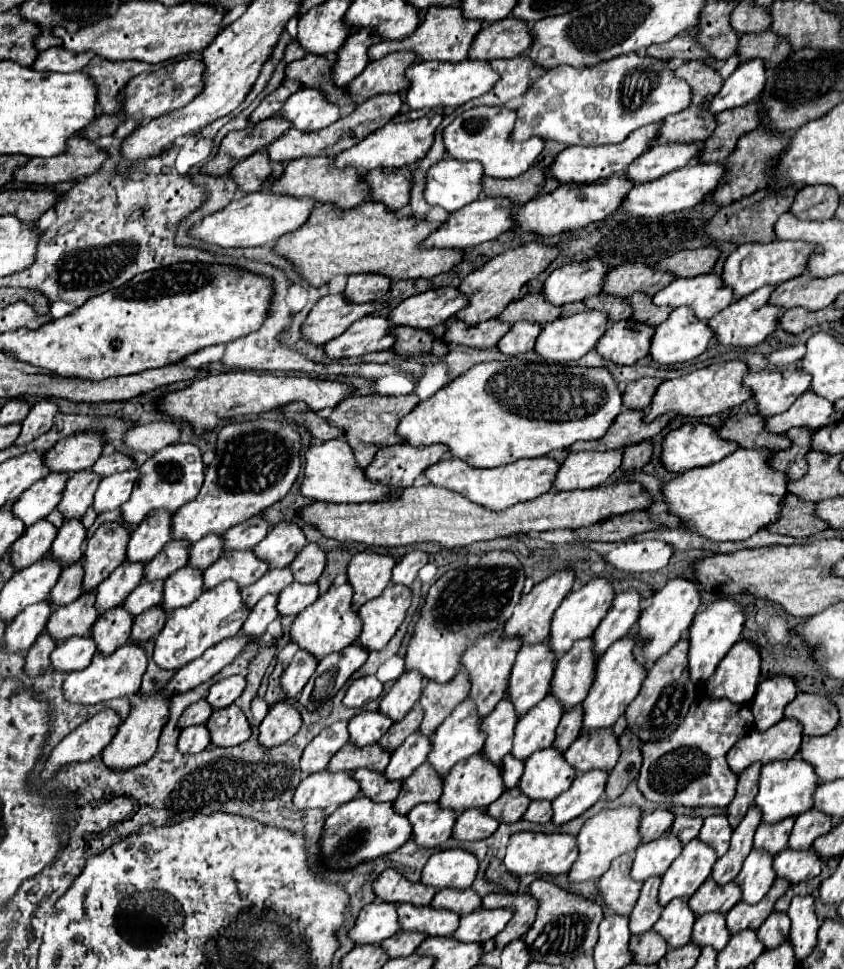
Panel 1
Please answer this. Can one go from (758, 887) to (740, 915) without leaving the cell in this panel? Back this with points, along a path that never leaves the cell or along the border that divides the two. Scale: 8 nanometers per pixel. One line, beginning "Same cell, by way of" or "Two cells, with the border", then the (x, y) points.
Two cells, with the border (741, 902), (743, 902), (743, 904), (748, 905), (757, 905), (770, 892), (770, 889), (773, 888), (774, 881), (777, 878)

